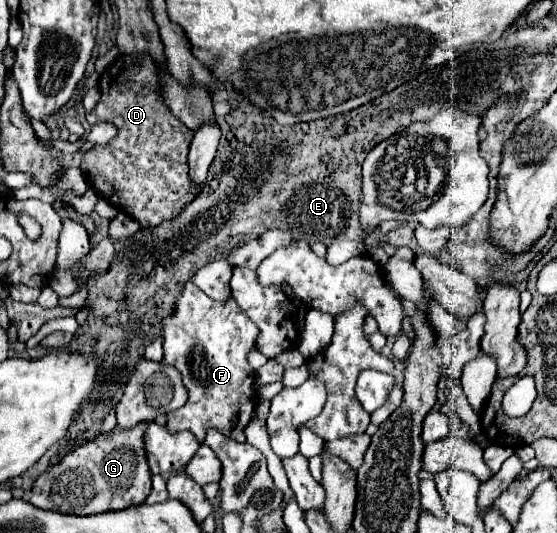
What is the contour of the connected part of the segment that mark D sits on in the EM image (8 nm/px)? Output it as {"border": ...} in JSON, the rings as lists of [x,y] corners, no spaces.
{"border":[[[120,56],[102,76],[100,76],[100,102],[98,106],[86,114],[90,124],[98,120],[110,120],[118,128],[118,136],[108,146],[94,146],[82,152],[82,172],[88,184],[96,190],[98,198],[110,202],[116,210],[126,212],[141,227],[155,227],[164,220],[178,216],[192,200],[194,200],[194,182],[190,180],[188,166],[188,146],[192,140],[192,130],[186,128],[180,120],[176,120],[170,110],[164,106],[162,96],[158,92],[156,80],[156,64],[154,60],[146,60],[146,56],[138,56],[132,60],[130,56]]]}

